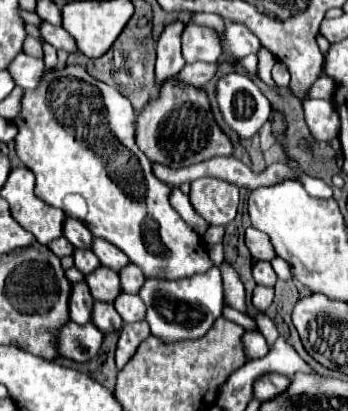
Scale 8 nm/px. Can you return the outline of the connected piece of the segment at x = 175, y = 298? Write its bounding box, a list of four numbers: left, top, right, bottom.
[138,268,224,344]

